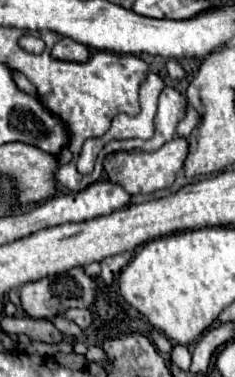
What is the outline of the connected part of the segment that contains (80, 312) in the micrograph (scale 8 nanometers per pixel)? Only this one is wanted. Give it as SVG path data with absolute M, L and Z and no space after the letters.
M68 309L64 315L68 319L72 319L82 329L88 329L92 325L92 321L94 321L94 311L92 309Z

